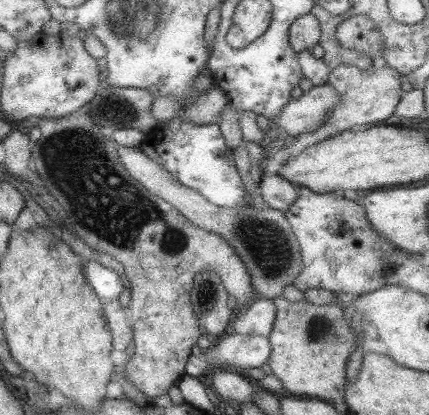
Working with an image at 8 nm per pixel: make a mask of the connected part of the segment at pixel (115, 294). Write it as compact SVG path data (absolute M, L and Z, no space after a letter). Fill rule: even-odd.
M85 260L84 275L104 303L118 299L124 291L121 276L112 267L105 267L98 260Z

